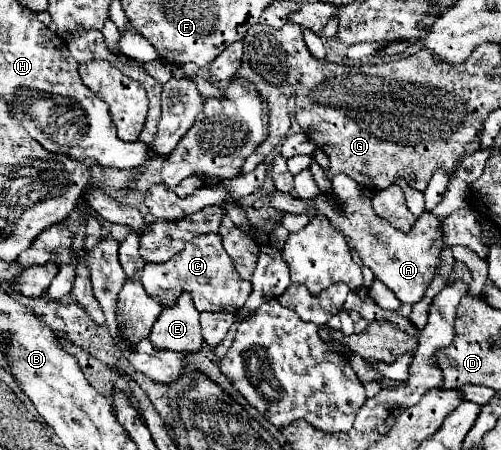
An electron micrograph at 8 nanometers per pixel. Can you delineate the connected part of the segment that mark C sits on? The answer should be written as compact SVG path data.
M219 234L197 236L177 252L173 260L167 260L165 264L145 264L137 276L149 296L157 298L163 306L171 306L181 292L189 292L199 312L237 312L251 294L251 282L237 274L229 254L223 250Z

